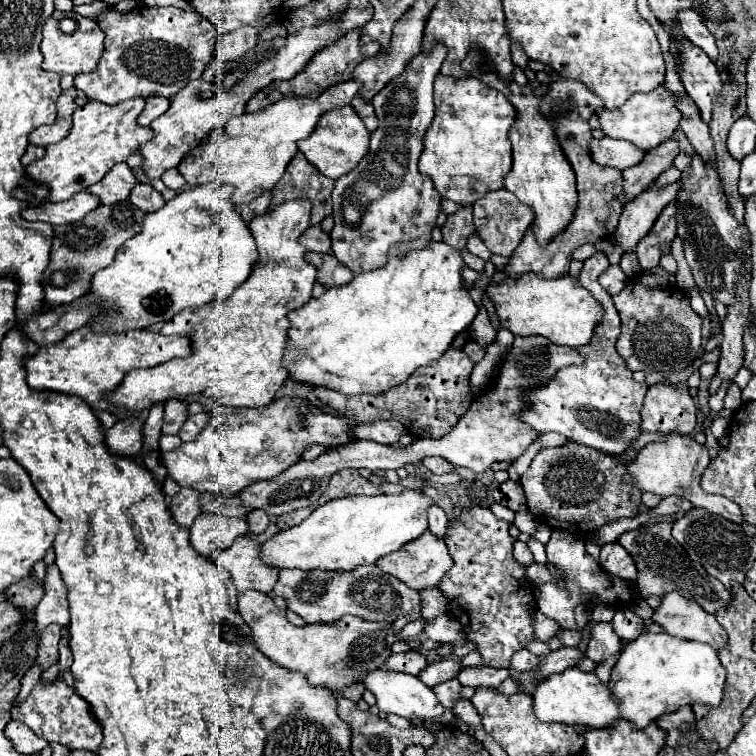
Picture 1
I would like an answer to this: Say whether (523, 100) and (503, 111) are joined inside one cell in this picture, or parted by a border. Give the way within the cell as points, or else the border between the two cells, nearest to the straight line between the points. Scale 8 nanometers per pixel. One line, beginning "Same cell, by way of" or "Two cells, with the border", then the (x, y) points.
Two cells, with the border (471, 75), (483, 80), (488, 86), (504, 94), (508, 102), (513, 104), (516, 109), (517, 120), (509, 133), (513, 160), (511, 165)

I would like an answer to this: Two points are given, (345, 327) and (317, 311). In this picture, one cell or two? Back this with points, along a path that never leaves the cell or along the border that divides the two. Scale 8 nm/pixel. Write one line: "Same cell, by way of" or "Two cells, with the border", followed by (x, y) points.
Same cell, by way of (333, 313)

